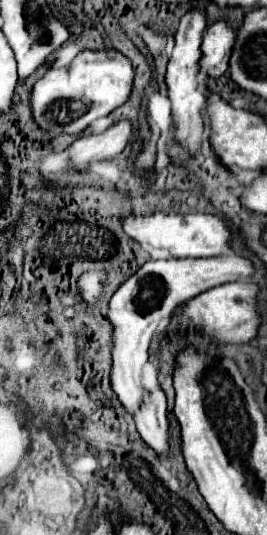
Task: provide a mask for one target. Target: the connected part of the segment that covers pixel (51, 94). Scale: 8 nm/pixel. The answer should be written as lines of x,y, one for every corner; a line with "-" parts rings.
83,50
65,68
51,68
33,88
33,118
47,132
81,134
93,120
109,116
131,96
135,70
127,56
109,50

